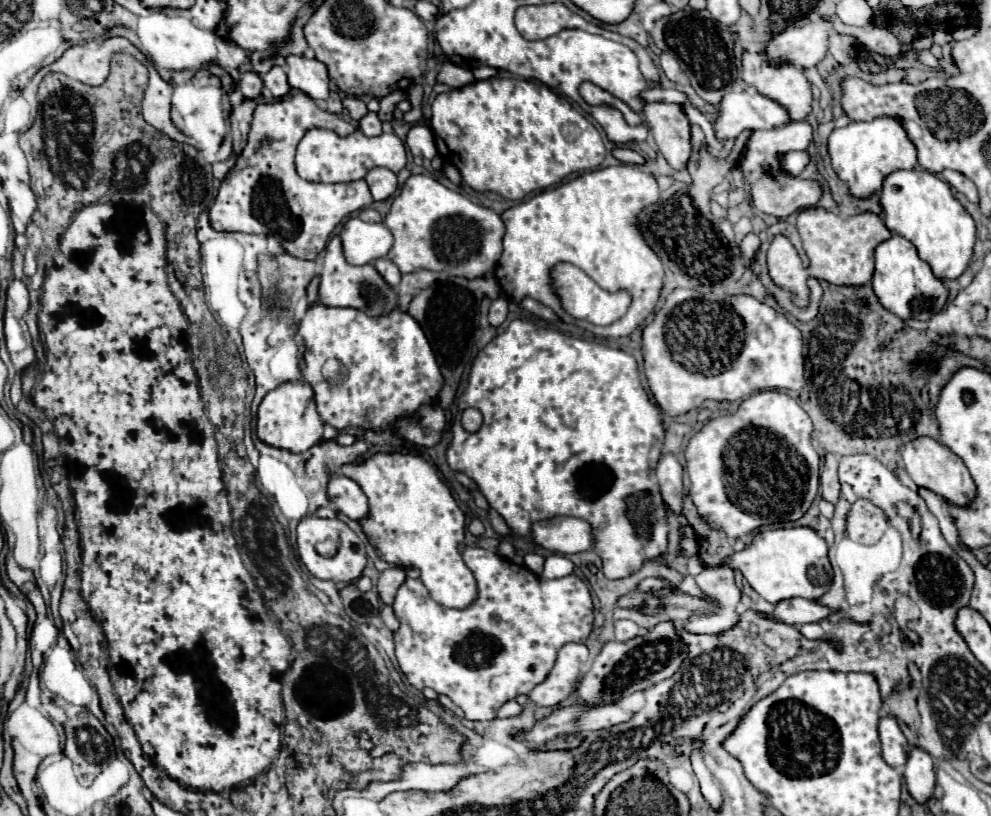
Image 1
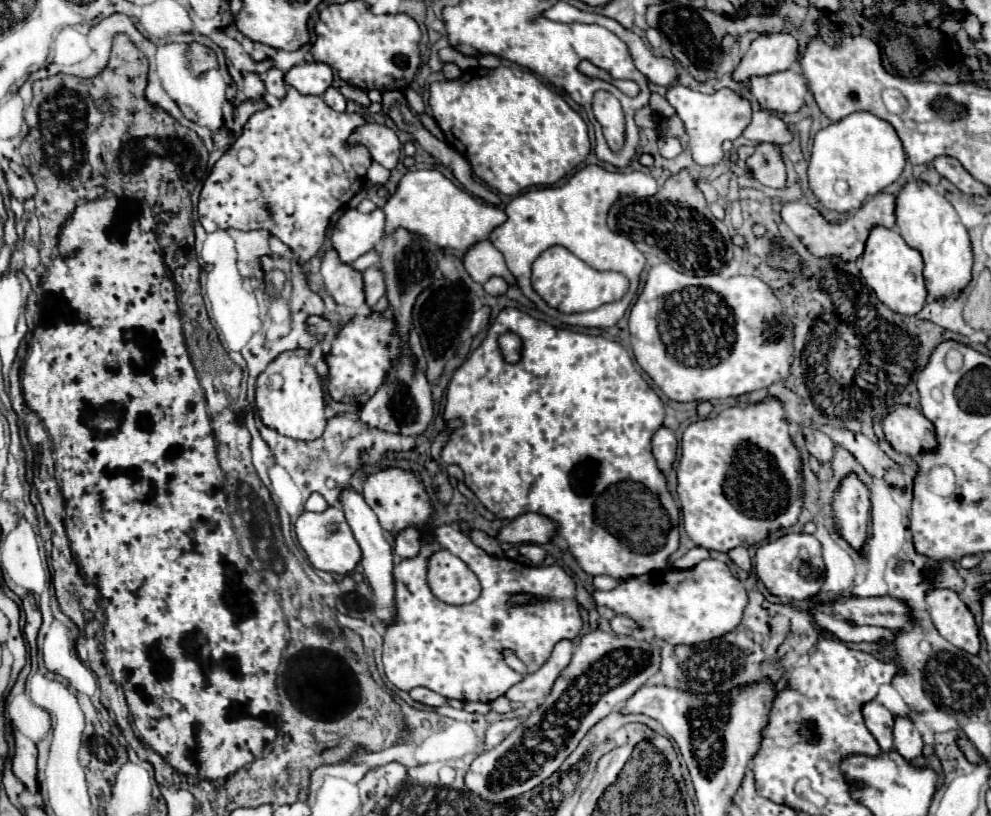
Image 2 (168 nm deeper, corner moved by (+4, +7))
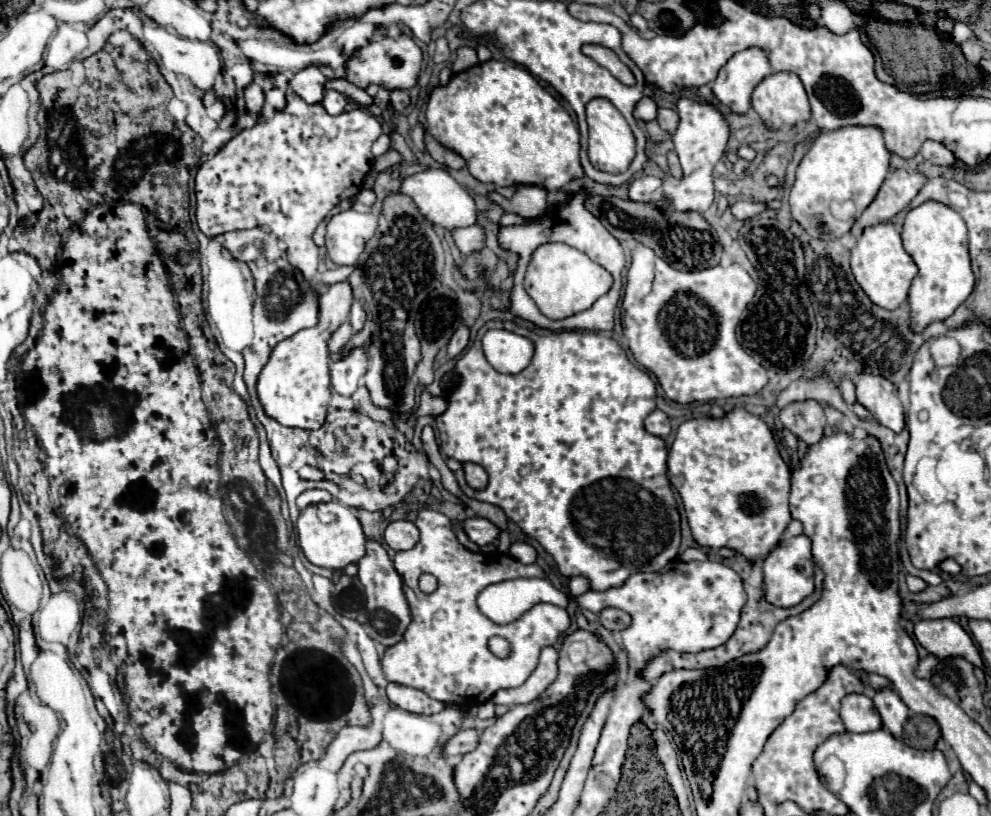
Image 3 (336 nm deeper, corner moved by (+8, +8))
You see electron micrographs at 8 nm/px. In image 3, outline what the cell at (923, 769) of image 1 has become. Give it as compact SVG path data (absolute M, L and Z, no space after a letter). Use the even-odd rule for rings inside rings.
M884 686L884 688L876 690L872 702L882 716L882 726L888 728L888 732L892 732L894 736L902 738L902 726L908 718L908 708L902 702L902 698L892 688Z

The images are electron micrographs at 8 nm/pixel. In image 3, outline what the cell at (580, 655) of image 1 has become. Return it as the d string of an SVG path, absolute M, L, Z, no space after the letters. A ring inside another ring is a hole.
M548 646L540 652L540 660L536 670L528 676L528 680L518 686L518 688L508 688L508 690L498 690L492 696L494 704L528 704L548 688L556 680L556 648Z

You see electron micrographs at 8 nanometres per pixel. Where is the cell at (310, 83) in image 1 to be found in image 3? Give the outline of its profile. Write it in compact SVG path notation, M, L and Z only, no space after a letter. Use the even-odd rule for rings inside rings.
M308 66L300 70L292 80L290 88L308 104L318 104L324 98L324 84L326 76L320 72L318 66Z

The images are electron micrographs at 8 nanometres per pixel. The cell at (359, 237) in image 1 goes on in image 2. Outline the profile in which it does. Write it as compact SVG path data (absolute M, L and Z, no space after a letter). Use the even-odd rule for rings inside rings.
M346 209L332 233L332 245L344 263L354 263L360 255L372 251L384 237L386 215L382 209L360 213Z

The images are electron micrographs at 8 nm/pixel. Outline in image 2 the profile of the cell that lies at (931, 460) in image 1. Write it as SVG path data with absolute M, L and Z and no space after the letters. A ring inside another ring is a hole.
M892 407L892 413L882 421L882 429L892 449L906 457L932 453L938 447L934 425L918 409Z

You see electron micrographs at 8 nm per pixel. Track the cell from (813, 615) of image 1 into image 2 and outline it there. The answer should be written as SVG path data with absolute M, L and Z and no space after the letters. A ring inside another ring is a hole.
M866 597L850 601L828 603L836 615L842 615L854 625L876 625L886 629L900 629L912 619L902 601L890 597Z

